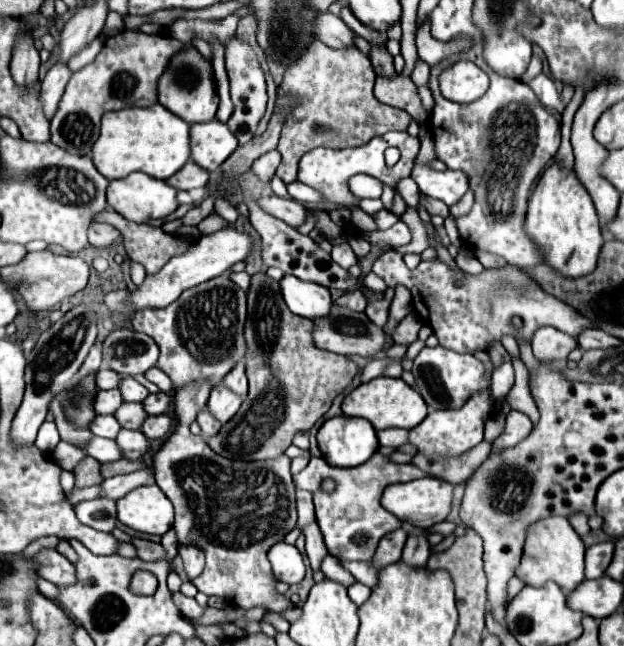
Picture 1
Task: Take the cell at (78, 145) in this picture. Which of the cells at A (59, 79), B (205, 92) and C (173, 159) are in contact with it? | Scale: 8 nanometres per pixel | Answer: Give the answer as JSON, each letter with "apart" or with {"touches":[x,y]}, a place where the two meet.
{"A":{"touches":[61,96]},"B":{"touches":[164,70]},"C":{"touches":[116,110]}}

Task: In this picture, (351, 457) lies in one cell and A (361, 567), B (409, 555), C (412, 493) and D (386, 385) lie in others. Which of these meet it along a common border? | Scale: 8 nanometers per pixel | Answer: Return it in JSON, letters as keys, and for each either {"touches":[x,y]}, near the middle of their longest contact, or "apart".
{"A":"apart","B":"apart","C":"apart","D":{"touches":[362,418]}}

